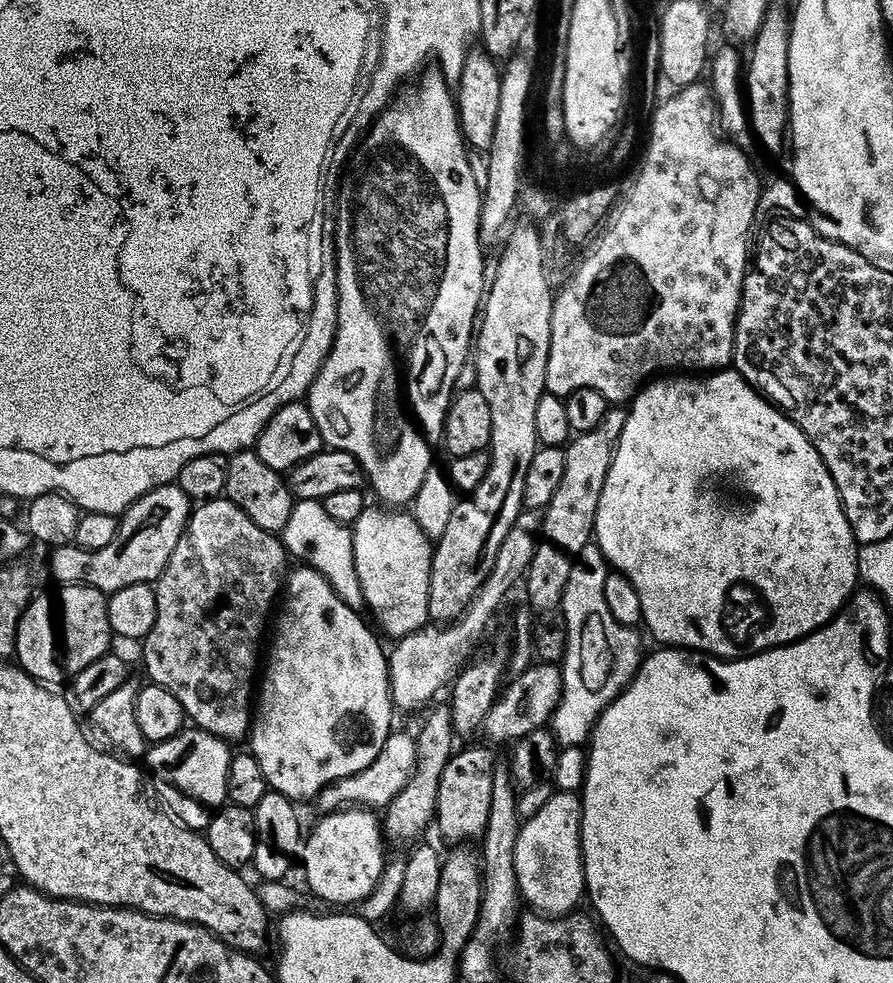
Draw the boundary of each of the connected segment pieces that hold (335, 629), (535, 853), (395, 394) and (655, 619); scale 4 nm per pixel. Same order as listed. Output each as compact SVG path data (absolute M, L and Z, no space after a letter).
M307 566L296 567L293 567L286 576L284 609L281 610L280 621L276 624L276 637L272 640L272 653L268 656L268 669L265 672L263 669L262 672L264 697L260 701L257 699L254 704L254 719L250 724L250 740L252 736L250 751L254 758L258 758L258 766L262 766L262 774L266 774L269 789L290 798L293 802L301 802L300 800L309 799L308 801L311 801L319 796L320 791L334 780L341 780L366 770L366 766L370 766L370 762L374 762L374 758L378 758L378 750L382 750L388 733L394 728L394 724L392 724L394 705L392 691L388 685L388 658L385 649L380 649L375 634L368 629L367 622L359 616L361 613L346 602L342 602L342 598L338 598L338 594L334 594L330 582L326 582L326 578L322 578L322 574L318 574L318 570Z
M556 790L553 791L549 801L533 817L521 823L518 842L514 846L514 870L523 903L529 909L555 918L569 915L579 905L576 903L580 899L582 901L585 899L584 855L580 849L581 822L582 806L579 795L575 791Z
M425 67L415 79L405 83L393 95L390 103L381 108L380 115L368 125L367 132L359 137L341 175L334 213L336 333L332 339L328 356L322 362L320 373L314 378L314 382L306 393L308 409L322 434L325 445L328 448L346 450L346 454L354 454L354 458L358 458L366 477L367 487L369 489L372 487L376 491L376 496L380 499L377 501L384 506L411 505L416 492L422 486L422 480L425 478L428 468L434 464L432 444L439 445L441 443L444 416L448 412L448 405L451 404L454 389L457 387L457 385L455 386L456 379L459 378L460 371L464 368L464 359L467 356L469 359L470 345L474 340L474 325L478 320L478 309L481 307L482 297L486 292L485 249L480 242L482 184L477 173L476 176L472 173L472 164L468 161L469 149L466 147L464 133L460 131L453 89L450 87L449 81L445 80L439 67L431 67Z
M717 370L701 375L699 378L692 374L672 374L667 378L653 379L651 382L645 383L642 390L632 397L627 414L626 426L622 426L622 434L618 438L618 446L614 450L614 458L610 462L610 470L606 474L606 486L602 486L602 498L598 498L594 542L602 550L604 559L608 561L609 565L628 578L635 590L637 590L638 599L641 603L643 627L648 627L648 632L657 640L655 642L657 645L669 648L690 648L694 652L706 652L710 656L728 658L728 648L724 648L724 640L720 640L720 624L716 624L716 620L720 620L720 596L724 596L724 588L728 588L728 584L732 584L732 580L740 580L740 576L744 576L744 580L756 580L756 584L760 584L760 588L764 588L764 596L768 596L768 600L772 600L772 612L776 612L776 624L772 624L772 628L768 628L768 648L791 644L793 640L801 640L804 636L816 632L847 605L850 597L857 591L858 545L854 534L850 530L850 522L846 522L846 514L838 490L834 486L834 478L830 478L830 470L826 470L818 450L814 450L814 446L802 434L800 427L794 421L788 419L775 404L769 402L761 393L757 392L751 384L746 383L740 377L739 372L735 370Z

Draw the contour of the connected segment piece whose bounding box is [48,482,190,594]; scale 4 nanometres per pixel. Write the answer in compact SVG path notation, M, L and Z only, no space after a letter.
M176 483L161 484L139 496L120 516L118 534L102 550L82 550L75 542L51 549L48 572L57 580L57 585L83 584L85 588L96 588L105 594L122 590L135 584L151 585L162 574L182 530L188 524L190 501L187 494Z

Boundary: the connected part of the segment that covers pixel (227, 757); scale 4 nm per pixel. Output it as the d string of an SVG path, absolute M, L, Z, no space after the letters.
M188 726L170 738L155 741L147 749L148 768L146 764L146 772L150 777L151 791L162 801L163 807L188 828L207 829L212 813L227 801L226 774L230 770L230 762L234 755L233 749L228 748L231 748L229 741L218 738L201 728Z

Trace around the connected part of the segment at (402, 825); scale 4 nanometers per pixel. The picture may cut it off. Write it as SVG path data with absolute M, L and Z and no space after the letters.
M433 703L427 709L428 717L420 728L420 733L415 733L416 765L402 790L393 798L387 808L382 812L382 831L387 843L408 844L419 841L424 832L424 827L433 823L436 815L436 799L438 798L438 778L442 778L442 769L454 751L454 733L452 731L452 710L447 703Z

